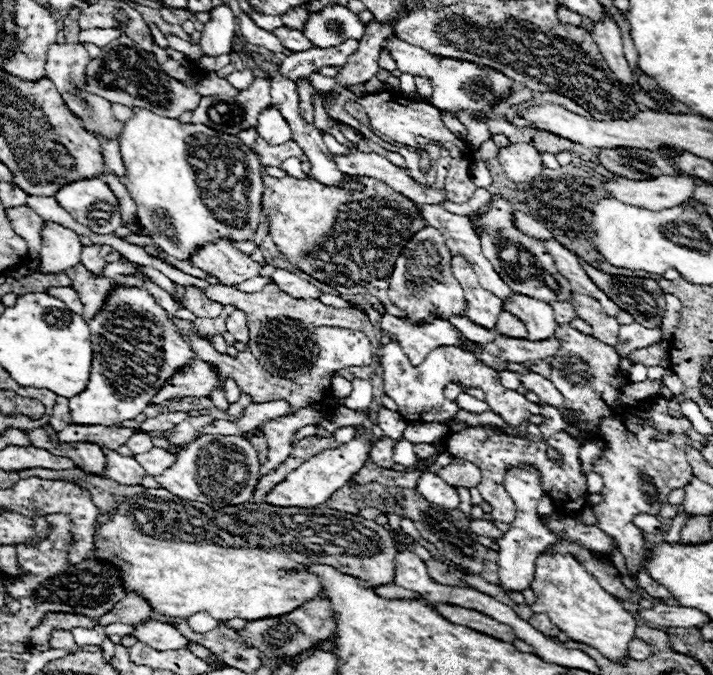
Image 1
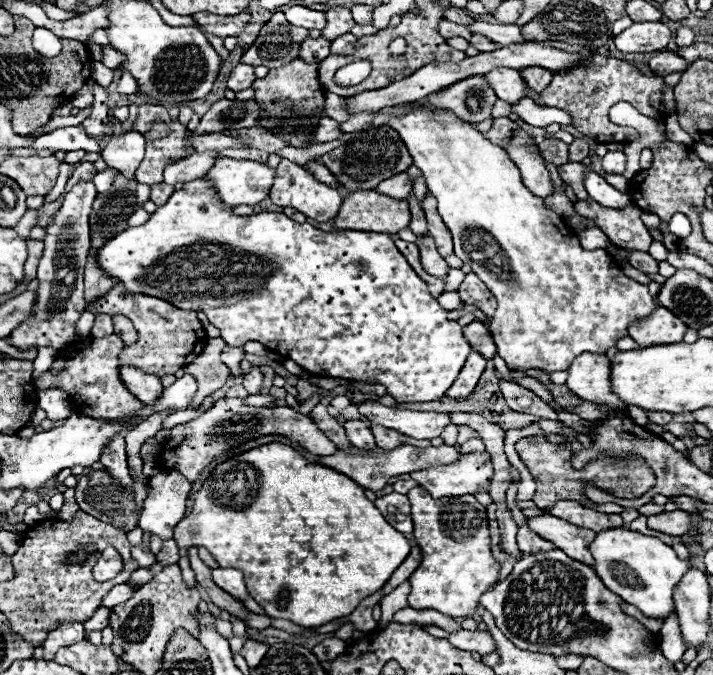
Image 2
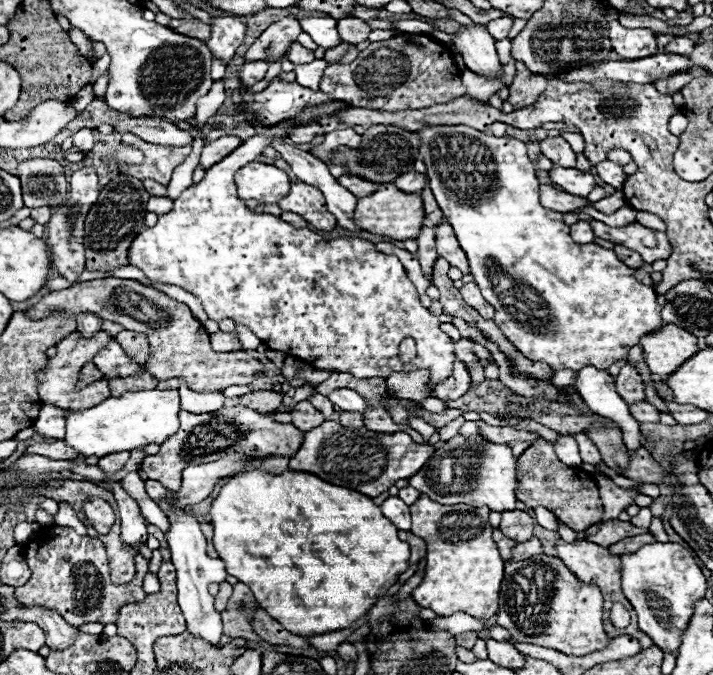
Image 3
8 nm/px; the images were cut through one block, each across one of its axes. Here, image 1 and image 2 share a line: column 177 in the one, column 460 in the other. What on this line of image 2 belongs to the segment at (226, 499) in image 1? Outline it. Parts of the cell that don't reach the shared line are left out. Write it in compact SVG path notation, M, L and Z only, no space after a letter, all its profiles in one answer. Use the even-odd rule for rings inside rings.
M488 452L476 454L462 454L456 464L434 466L420 472L410 474L420 486L424 486L432 498L444 496L460 496L460 494L474 494L478 486L490 486L494 476L492 460Z

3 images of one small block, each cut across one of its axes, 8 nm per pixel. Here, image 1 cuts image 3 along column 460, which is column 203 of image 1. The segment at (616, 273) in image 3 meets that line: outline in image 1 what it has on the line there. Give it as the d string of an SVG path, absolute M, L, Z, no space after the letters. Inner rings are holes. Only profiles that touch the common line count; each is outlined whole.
M134 108L134 118L126 122L124 132L120 136L120 154L122 154L122 162L126 166L126 188L134 200L136 208L136 220L142 228L148 230L150 238L154 240L154 244L158 244L166 254L178 258L178 260L190 260L194 250L198 250L200 246L208 244L208 242L216 242L218 238L224 240L252 240L256 234L256 228L260 226L260 216L262 216L262 192L264 192L264 184L262 184L262 164L258 160L258 156L252 152L252 148L248 148L246 144L242 144L240 138L232 136L232 134L218 134L216 130L210 130L208 126L202 124L182 124L174 118L162 118L158 114L150 114L150 110L142 110L142 108Z

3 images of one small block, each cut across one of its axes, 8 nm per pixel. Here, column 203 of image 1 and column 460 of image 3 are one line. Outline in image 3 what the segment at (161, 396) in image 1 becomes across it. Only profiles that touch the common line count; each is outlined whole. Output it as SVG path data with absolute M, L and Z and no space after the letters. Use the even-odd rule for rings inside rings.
M456 360L454 362L454 370L450 374L450 378L446 378L442 384L436 386L434 396L448 402L448 400L456 400L460 396L464 396L470 390L470 374L468 368L464 366L464 362Z

